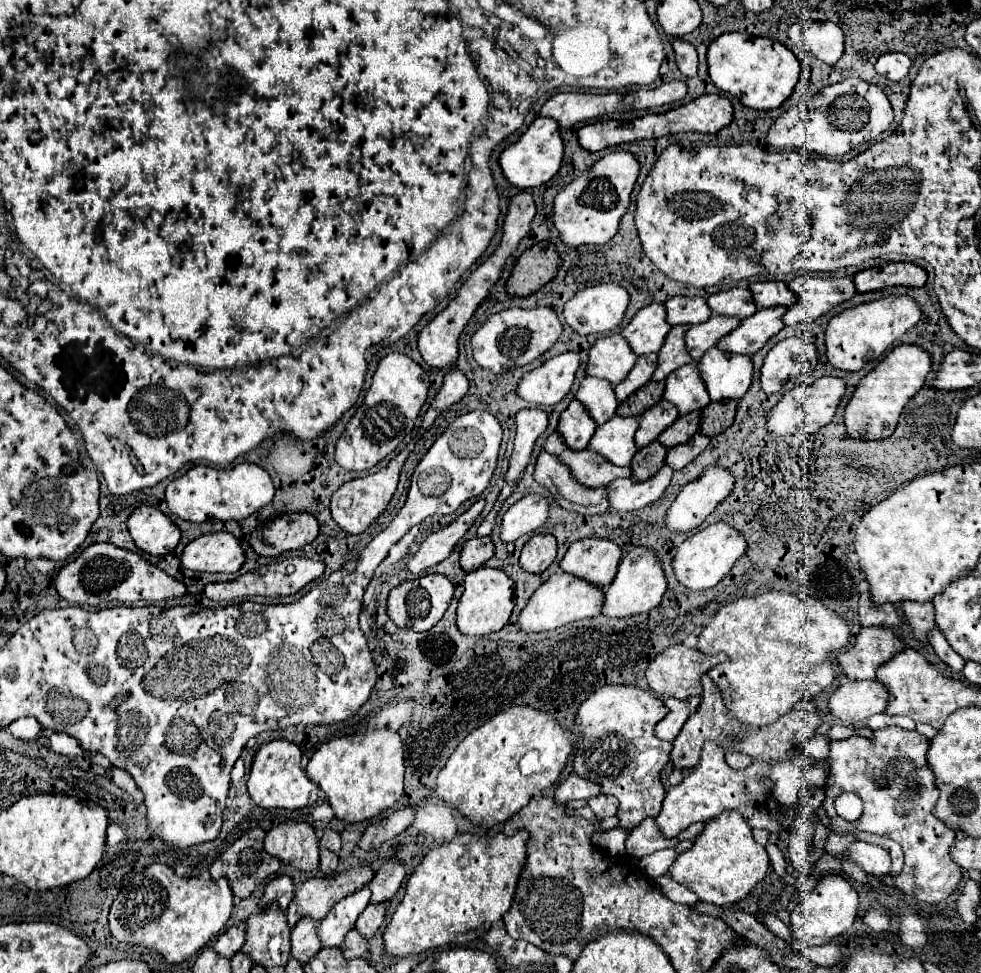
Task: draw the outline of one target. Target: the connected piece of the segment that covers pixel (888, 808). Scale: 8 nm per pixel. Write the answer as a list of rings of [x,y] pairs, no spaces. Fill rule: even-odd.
[[[896,726],[874,730],[870,738],[852,736],[840,742],[830,742],[824,810],[838,832],[830,832],[826,852],[840,858],[842,852],[856,842],[856,838],[842,834],[850,828],[896,840],[904,850],[904,870],[896,878],[882,878],[884,884],[894,886],[916,900],[938,904],[960,888],[964,872],[952,862],[948,850],[956,840],[962,840],[964,834],[948,828],[932,814],[938,800],[938,788],[926,762],[928,746],[930,742],[918,732],[908,732]],[[840,792],[854,792],[862,798],[864,812],[856,822],[846,822],[836,814],[834,798]]]

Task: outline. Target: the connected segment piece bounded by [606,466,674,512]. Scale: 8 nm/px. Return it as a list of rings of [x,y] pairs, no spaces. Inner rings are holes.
[[[662,466],[658,474],[646,482],[636,482],[632,478],[614,480],[612,484],[606,486],[610,508],[616,512],[634,512],[656,502],[670,484],[672,472],[674,470],[670,466]]]

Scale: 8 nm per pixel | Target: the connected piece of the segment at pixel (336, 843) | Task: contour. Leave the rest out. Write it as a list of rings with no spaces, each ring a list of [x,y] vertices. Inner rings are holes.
[[[324,830],[322,838],[320,838],[320,846],[338,854],[340,852],[340,834],[334,830]]]

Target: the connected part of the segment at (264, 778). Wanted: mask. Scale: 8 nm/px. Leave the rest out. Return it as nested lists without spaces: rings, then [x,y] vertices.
[[[272,740],[268,744],[262,744],[260,750],[256,752],[248,778],[248,794],[252,802],[260,808],[284,810],[300,810],[304,806],[312,806],[318,800],[318,786],[300,768],[300,760],[302,760],[300,748],[288,740]]]

